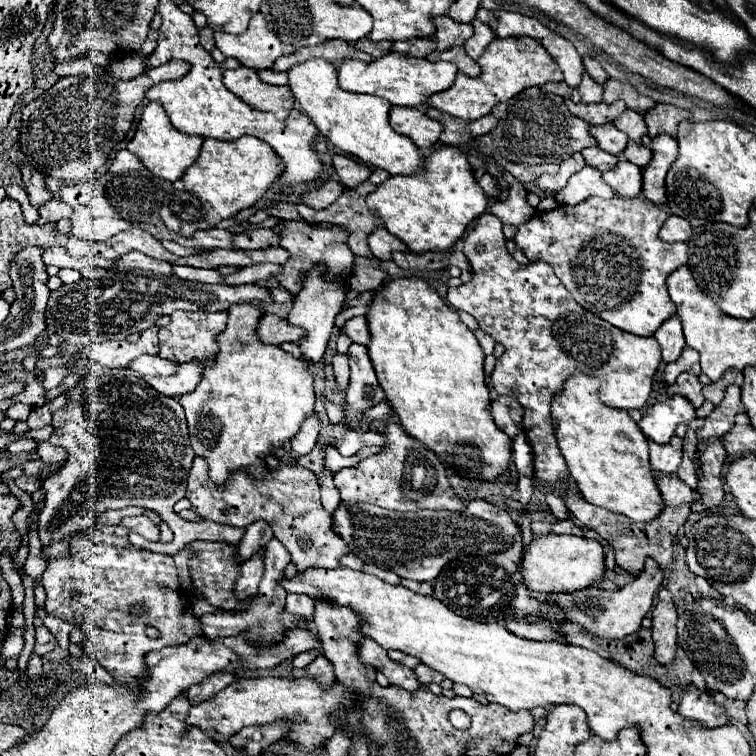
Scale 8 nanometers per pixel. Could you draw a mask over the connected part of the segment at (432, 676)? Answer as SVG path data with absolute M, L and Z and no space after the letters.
M419 664L419 666L413 670L413 674L417 676L417 680L419 680L421 684L433 684L433 682L439 684L439 682L443 680L443 674L439 674L439 672L427 668L425 664Z

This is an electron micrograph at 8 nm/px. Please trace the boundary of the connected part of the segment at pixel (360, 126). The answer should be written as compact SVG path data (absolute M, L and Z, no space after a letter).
M311 58L287 72L287 86L325 140L335 144L339 150L359 158L367 166L385 168L389 174L415 174L423 166L423 156L411 140L391 128L391 104L387 104L383 98L341 90L335 72L335 66L331 66L327 60Z

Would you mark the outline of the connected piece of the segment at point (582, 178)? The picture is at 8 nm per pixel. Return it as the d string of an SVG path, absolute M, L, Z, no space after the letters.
M585 166L583 170L579 170L575 176L571 176L571 180L567 182L567 186L563 190L557 192L557 202L559 204L569 204L575 206L583 200L587 200L589 196L601 196L601 198L613 198L615 192L611 192L611 188L603 182L601 172L597 168Z

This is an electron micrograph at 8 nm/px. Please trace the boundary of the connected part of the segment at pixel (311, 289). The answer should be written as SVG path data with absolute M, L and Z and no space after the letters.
M313 268L305 280L303 280L303 288L301 292L295 296L295 302L293 302L293 308L289 312L289 322L295 324L295 326L301 326L307 330L307 336L303 340L299 340L299 348L303 352L303 356L309 360L309 362L319 362L325 354L325 348L327 348L327 342L329 342L329 336L331 336L331 330L335 326L335 316L343 310L343 302L347 298L347 292L349 288L335 288L335 284L327 284L327 280L323 280L323 268Z

